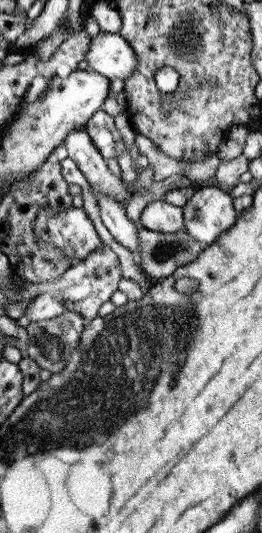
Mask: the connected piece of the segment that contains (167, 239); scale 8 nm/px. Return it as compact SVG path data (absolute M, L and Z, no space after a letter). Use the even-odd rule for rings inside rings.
M138 224L137 264L147 279L161 282L181 266L195 261L202 252L199 242L185 230L163 234Z

